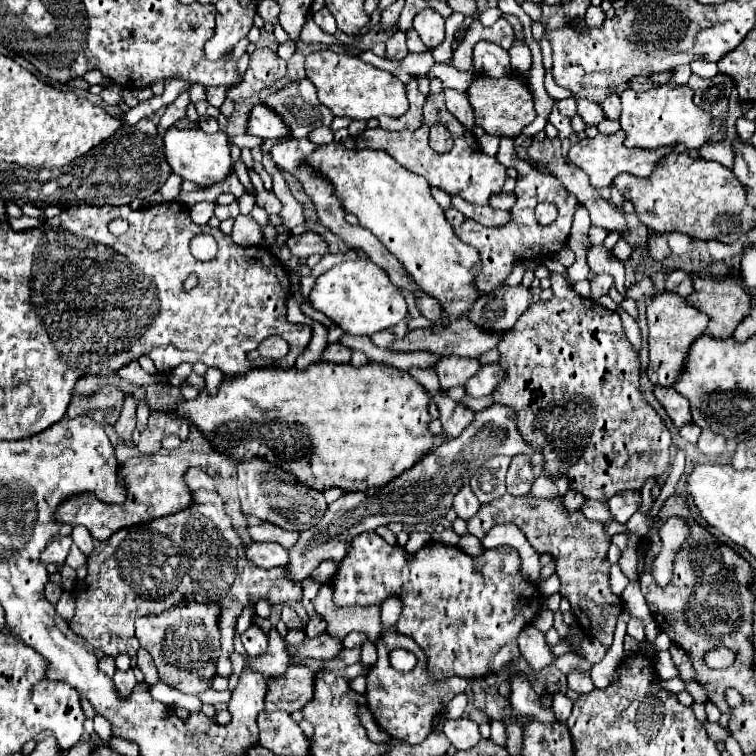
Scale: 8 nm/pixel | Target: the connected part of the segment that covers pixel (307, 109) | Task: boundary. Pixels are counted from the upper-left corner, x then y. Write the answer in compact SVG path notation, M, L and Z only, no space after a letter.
M309 79L287 83L281 91L269 95L265 105L277 111L295 137L307 137L319 125L331 125L335 115L319 103L315 87Z

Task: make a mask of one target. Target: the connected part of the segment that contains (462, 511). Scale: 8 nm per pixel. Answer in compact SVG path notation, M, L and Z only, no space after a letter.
M465 485L453 499L453 509L455 509L457 517L461 517L465 521L469 521L469 517L473 517L479 507L481 507L481 503L477 501L477 497L473 495L469 485Z

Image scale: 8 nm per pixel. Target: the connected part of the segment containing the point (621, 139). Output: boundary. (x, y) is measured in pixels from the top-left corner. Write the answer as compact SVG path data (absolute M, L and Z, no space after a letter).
M617 131L613 135L597 135L595 139L581 139L579 143L575 143L569 149L569 161L575 163L579 169L583 169L589 179L591 185L601 189L601 187L609 187L613 183L613 177L617 177L619 173L633 173L637 177L649 177L651 171L671 153L673 149L629 149L625 147L625 133Z

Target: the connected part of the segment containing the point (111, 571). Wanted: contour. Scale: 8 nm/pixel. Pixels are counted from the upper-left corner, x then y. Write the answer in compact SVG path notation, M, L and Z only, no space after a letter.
M193 491L193 505L185 511L179 511L175 515L167 515L161 519L153 519L135 527L119 529L105 541L95 541L95 549L89 555L89 567L85 577L85 599L75 601L75 615L69 621L69 627L85 637L93 649L97 659L103 657L117 657L117 655L129 655L135 657L137 653L137 639L133 623L137 617L143 615L155 615L165 609L171 609L175 603L187 599L187 601L215 601L221 605L221 657L217 659L217 675L229 677L231 675L231 661L229 655L233 653L233 627L237 617L241 615L245 605L255 605L261 597L267 597L271 605L285 603L285 601L301 601L303 599L303 583L301 581L289 581L285 577L285 569L261 569L255 567L245 557L245 543L237 535L237 531L231 525L231 517L225 511L223 499L215 491Z

